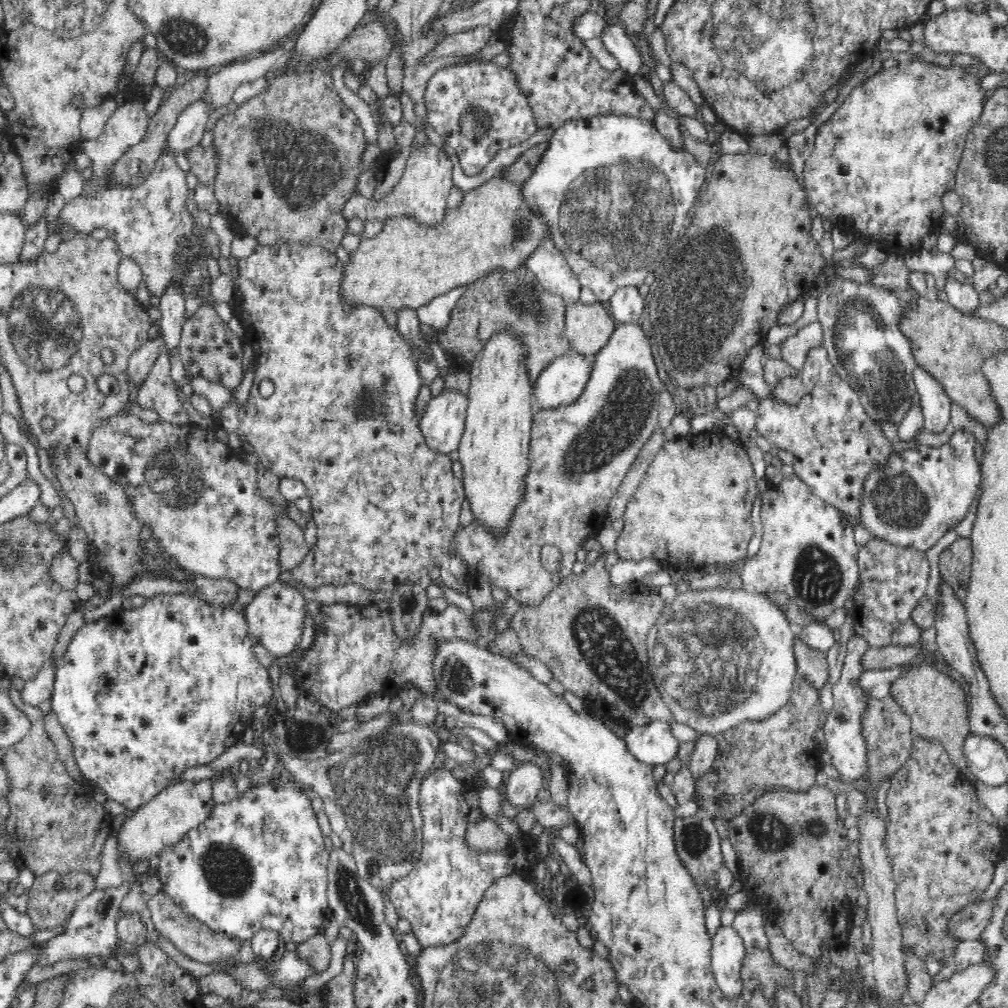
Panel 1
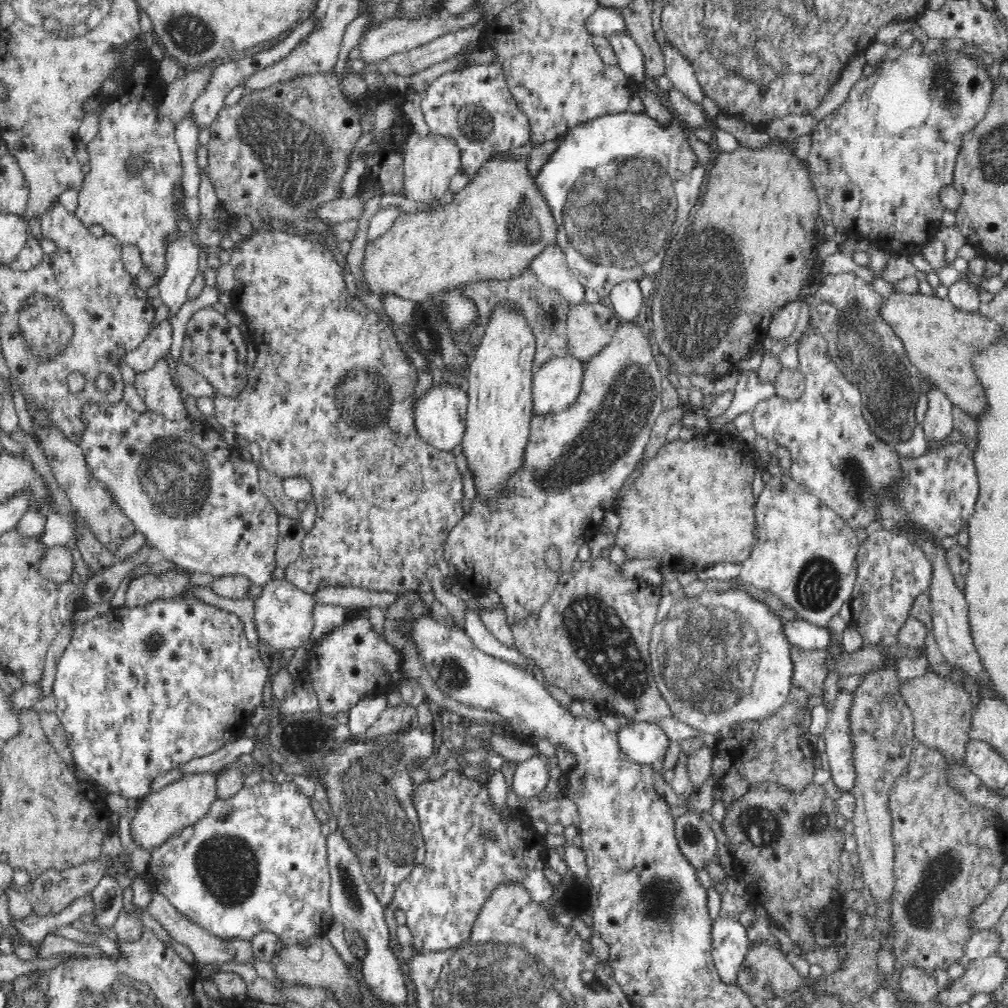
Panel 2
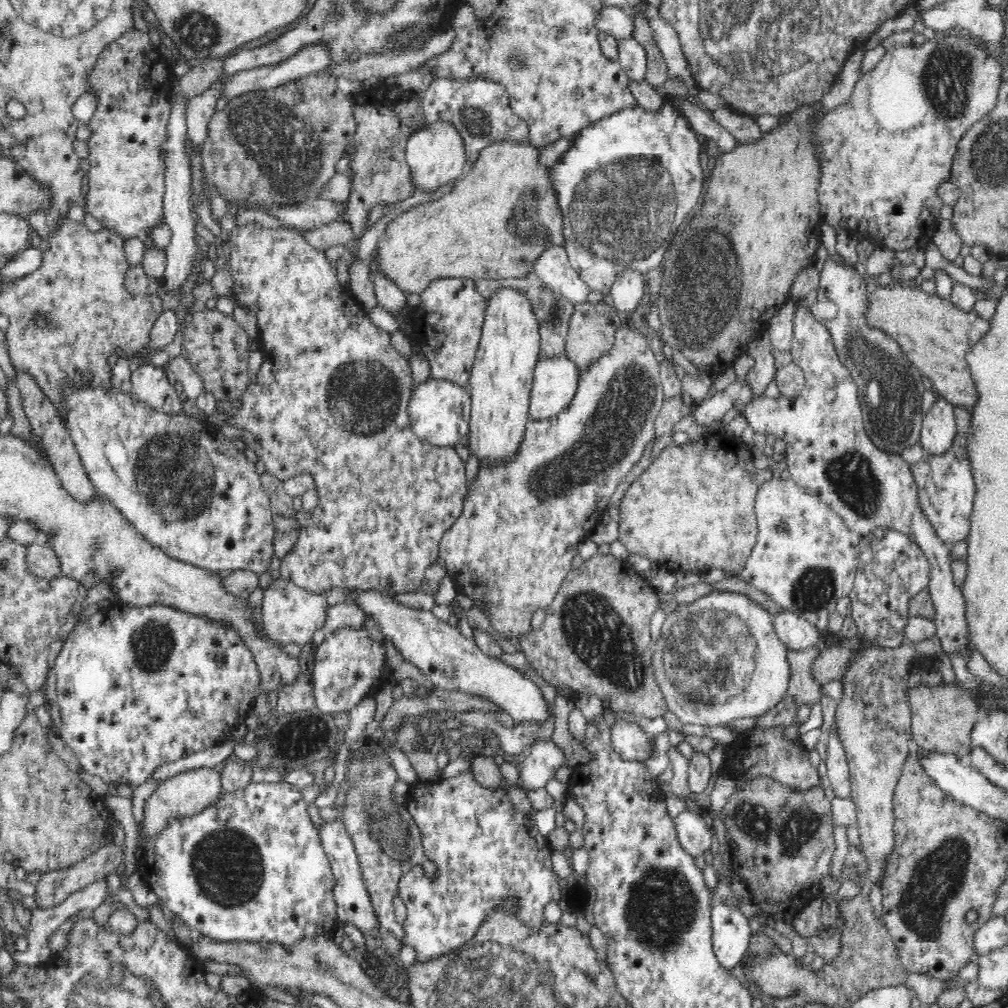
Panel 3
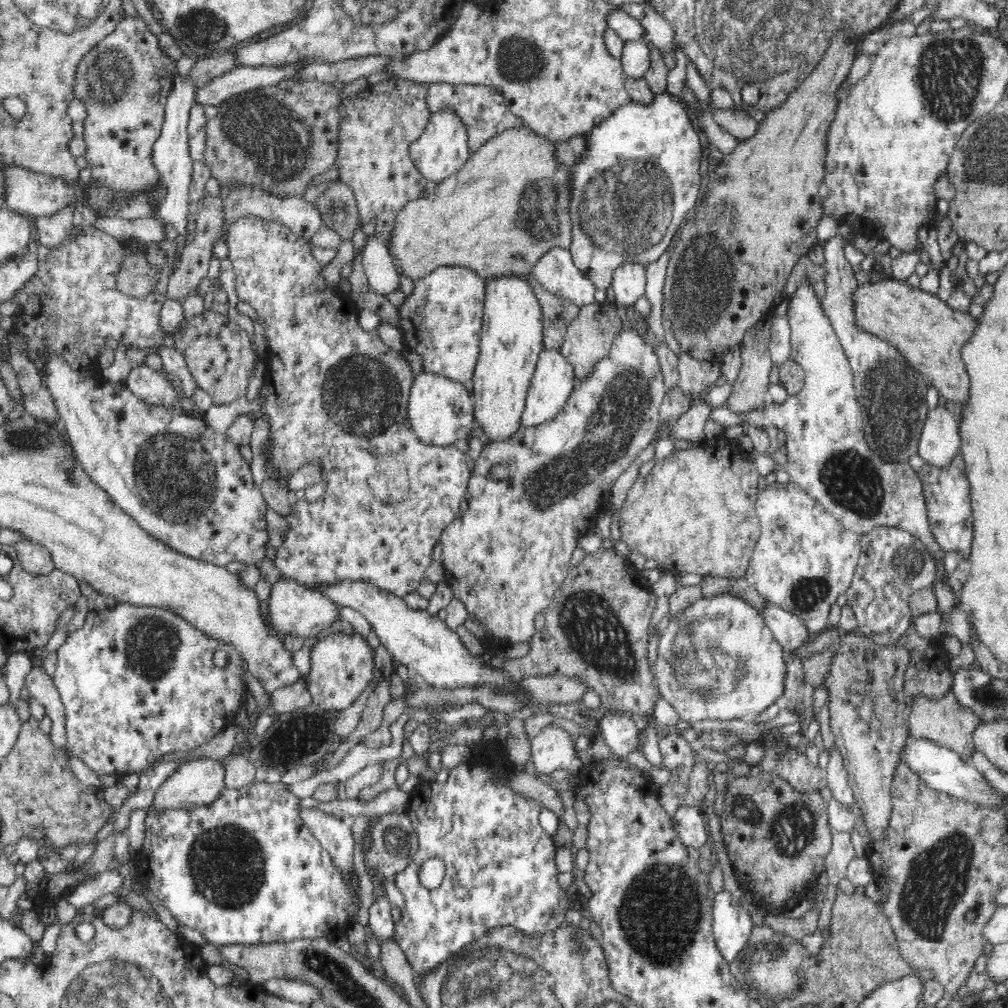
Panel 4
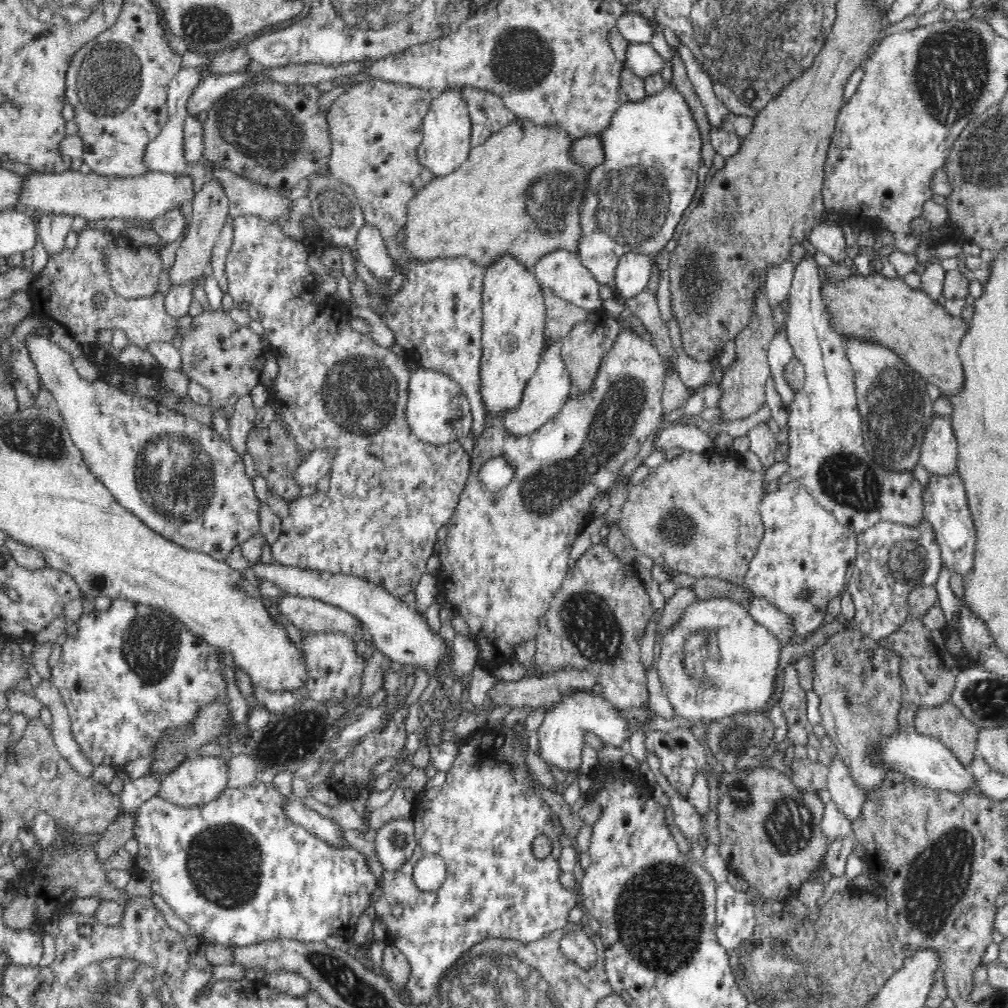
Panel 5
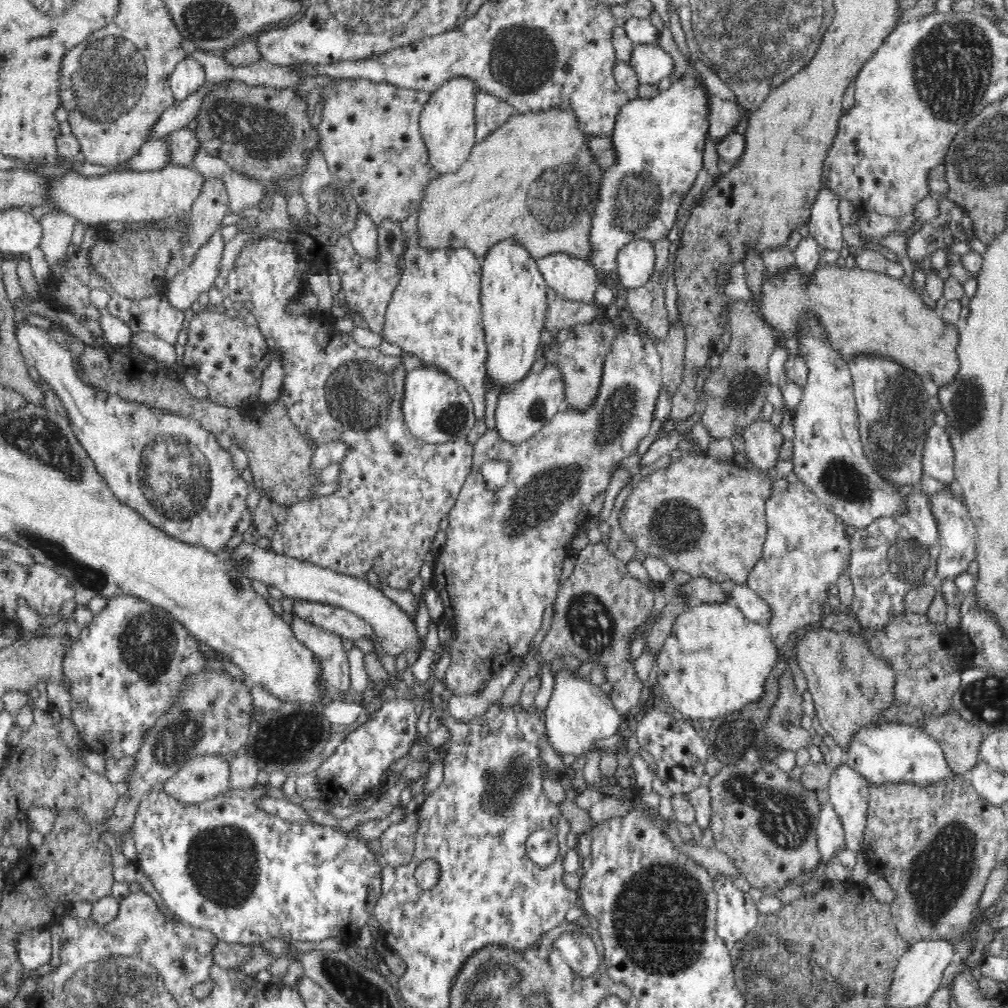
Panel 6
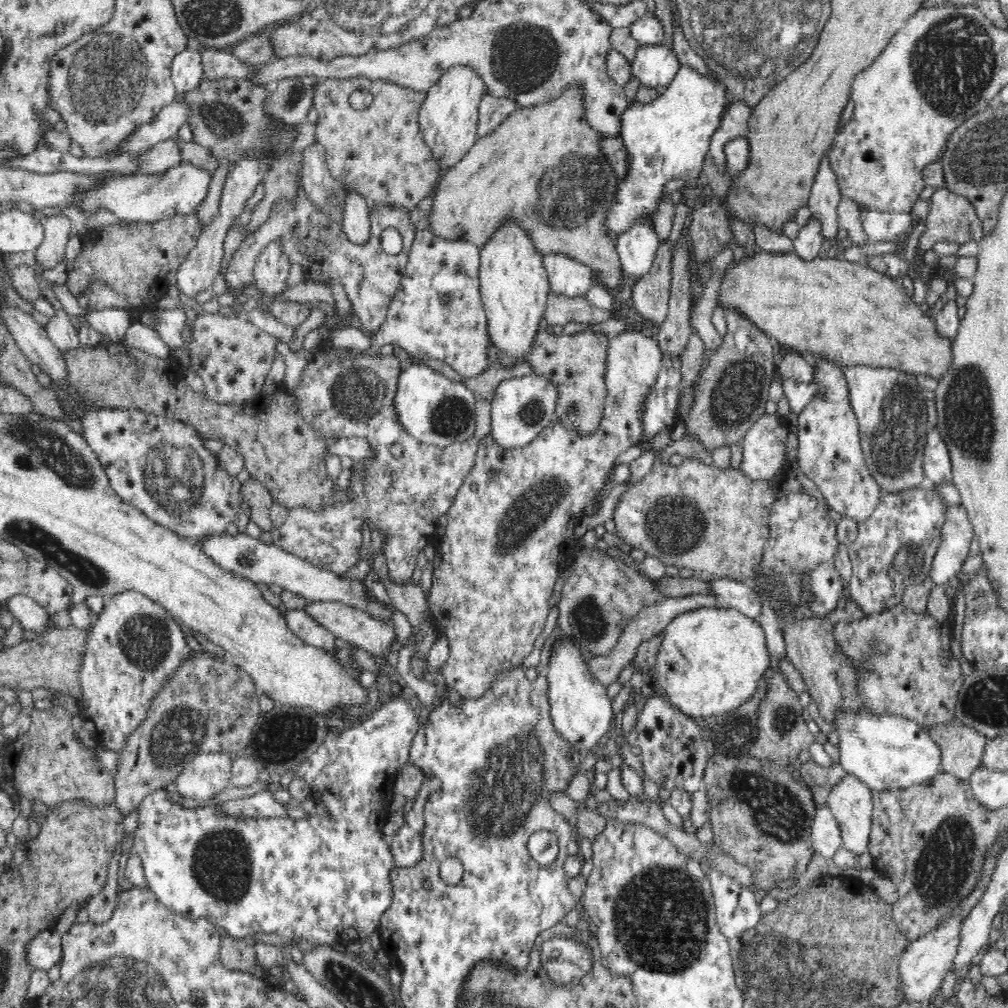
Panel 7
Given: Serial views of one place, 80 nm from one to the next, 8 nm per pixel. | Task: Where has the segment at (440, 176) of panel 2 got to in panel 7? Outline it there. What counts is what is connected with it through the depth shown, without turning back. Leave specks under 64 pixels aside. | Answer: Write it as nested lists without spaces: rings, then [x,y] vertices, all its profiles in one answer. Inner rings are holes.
[[[467,66],[450,67],[427,90],[419,110],[419,129],[440,170],[450,170],[477,141],[478,106],[485,93],[484,81]]]

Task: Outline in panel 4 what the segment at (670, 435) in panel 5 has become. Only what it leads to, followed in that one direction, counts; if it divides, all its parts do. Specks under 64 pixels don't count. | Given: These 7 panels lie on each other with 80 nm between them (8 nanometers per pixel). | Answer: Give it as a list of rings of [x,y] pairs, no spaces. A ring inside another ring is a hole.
[[[698,399],[693,402],[685,413],[671,426],[671,434],[677,440],[690,440],[690,442],[703,443],[706,437],[702,430],[710,419],[713,406]]]

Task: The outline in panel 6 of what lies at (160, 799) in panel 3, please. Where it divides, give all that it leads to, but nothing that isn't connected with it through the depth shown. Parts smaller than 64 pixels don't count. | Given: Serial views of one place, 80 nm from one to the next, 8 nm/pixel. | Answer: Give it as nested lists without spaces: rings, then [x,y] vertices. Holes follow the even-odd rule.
[[[207,755],[184,762],[181,770],[164,783],[161,789],[166,792],[168,797],[176,799],[177,802],[192,805],[212,801],[213,798],[230,790],[229,779],[229,758],[220,755]]]

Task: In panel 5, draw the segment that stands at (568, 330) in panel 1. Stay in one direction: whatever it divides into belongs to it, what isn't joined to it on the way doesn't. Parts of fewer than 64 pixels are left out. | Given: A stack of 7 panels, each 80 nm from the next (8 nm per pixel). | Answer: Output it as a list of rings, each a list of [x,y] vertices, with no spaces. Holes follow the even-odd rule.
[[[603,308],[594,309],[588,312],[588,318],[579,321],[572,326],[569,334],[561,340],[561,354],[568,369],[570,384],[574,384],[580,394],[588,394],[598,372],[598,366],[604,355],[610,350],[612,344],[620,332],[619,322],[616,316],[611,315]]]

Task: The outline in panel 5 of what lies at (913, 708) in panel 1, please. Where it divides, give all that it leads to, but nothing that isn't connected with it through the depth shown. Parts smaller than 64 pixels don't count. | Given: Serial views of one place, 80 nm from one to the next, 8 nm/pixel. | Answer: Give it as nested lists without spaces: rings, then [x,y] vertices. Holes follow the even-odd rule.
[[[948,700],[939,706],[920,706],[914,714],[915,731],[936,738],[969,767],[977,754],[979,727]]]

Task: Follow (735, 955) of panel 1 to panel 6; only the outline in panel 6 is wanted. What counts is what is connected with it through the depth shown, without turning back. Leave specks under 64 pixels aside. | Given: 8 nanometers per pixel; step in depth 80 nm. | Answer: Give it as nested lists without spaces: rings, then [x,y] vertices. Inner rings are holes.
[[[728,877],[714,881],[714,889],[717,893],[717,934],[731,947],[756,926],[758,909],[754,900],[744,898]]]

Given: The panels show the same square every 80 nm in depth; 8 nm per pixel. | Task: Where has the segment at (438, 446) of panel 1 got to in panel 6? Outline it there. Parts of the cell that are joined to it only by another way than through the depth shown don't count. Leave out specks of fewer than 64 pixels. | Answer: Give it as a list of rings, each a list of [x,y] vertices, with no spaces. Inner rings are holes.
[[[422,365],[407,373],[401,410],[405,424],[415,438],[433,446],[466,439],[476,424],[475,407],[467,390],[452,377],[432,366]]]

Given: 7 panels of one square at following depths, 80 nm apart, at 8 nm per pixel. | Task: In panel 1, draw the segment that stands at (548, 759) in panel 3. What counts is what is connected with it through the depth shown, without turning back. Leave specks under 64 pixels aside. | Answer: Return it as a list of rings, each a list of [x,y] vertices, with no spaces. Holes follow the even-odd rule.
[[[526,764],[510,772],[507,779],[506,790],[501,792],[503,802],[507,802],[518,811],[533,806],[536,795],[543,788],[541,770],[533,764]]]

